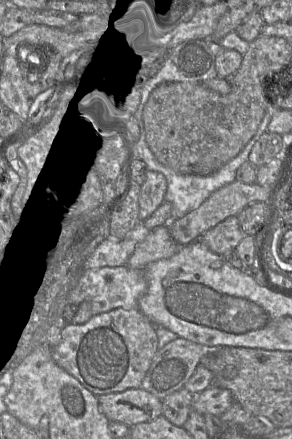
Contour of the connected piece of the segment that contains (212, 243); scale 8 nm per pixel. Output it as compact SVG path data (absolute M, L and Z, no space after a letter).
M230 216L207 230L198 240L212 252L224 256L225 254L233 254L245 236L237 217Z

